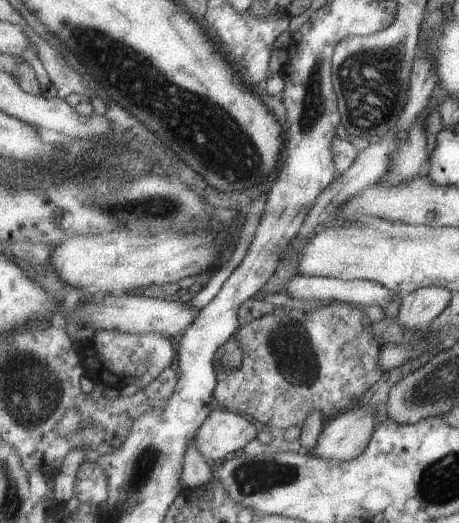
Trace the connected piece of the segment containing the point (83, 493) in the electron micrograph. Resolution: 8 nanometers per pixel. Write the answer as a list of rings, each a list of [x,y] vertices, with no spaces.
[[[85,461],[78,474],[76,496],[82,503],[100,505],[110,499],[110,476],[99,462]]]

